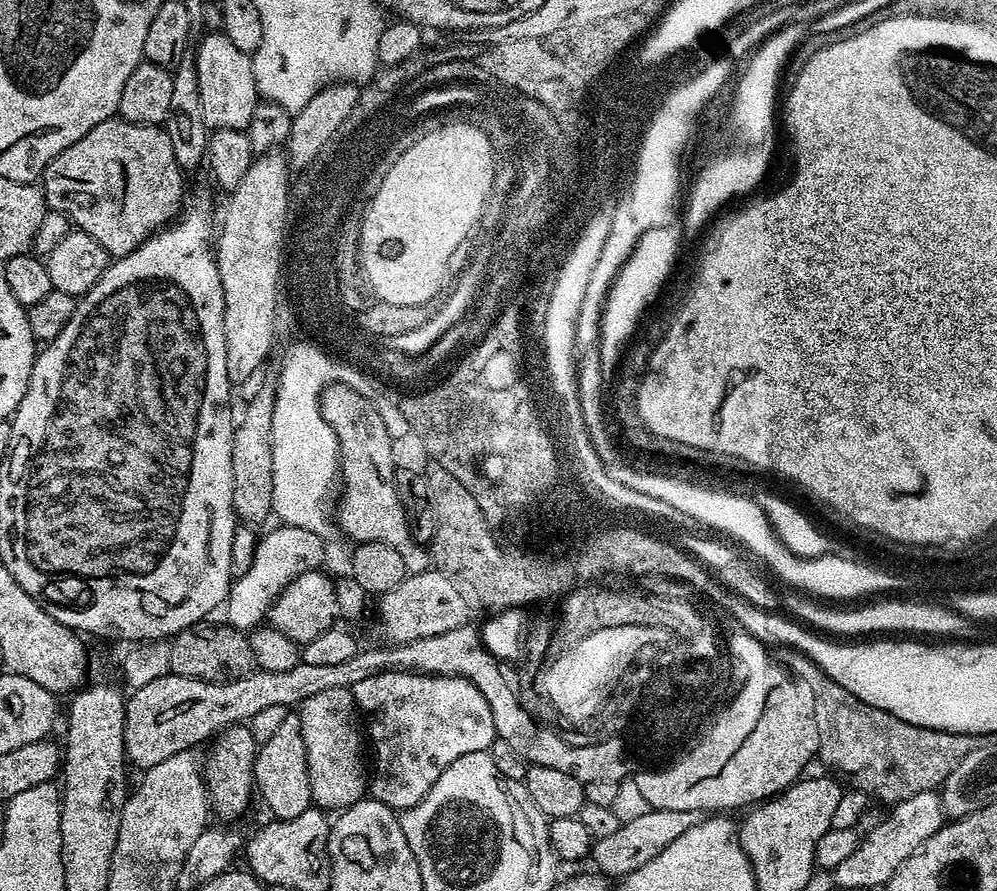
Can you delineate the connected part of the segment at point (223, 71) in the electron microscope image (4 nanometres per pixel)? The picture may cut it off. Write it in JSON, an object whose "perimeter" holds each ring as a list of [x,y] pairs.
{"perimeter":[[[209,31],[201,36],[195,45],[202,118],[212,130],[247,129],[250,118],[254,118],[254,110],[258,103],[256,72],[252,68],[252,56],[238,50],[238,46],[234,46],[234,42],[230,42],[230,38],[226,38],[223,31],[215,31]]]}

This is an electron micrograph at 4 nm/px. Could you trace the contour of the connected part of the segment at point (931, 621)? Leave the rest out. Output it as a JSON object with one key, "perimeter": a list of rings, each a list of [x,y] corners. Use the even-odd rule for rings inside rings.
{"perimeter":[[[788,592],[788,595],[784,598],[784,606],[789,611],[787,612],[791,617],[806,623],[809,627],[816,629],[817,631],[832,635],[839,636],[838,634],[866,634],[870,636],[873,634],[909,634],[912,636],[923,636],[922,634],[932,634],[934,636],[940,636],[942,634],[958,634],[966,625],[968,625],[967,619],[961,614],[956,614],[948,609],[937,608],[932,606],[930,602],[926,604],[914,604],[912,602],[894,601],[891,598],[884,599],[884,602],[878,602],[870,606],[864,606],[862,608],[856,608],[854,610],[834,610],[832,606],[826,606],[830,608],[824,608],[822,604],[817,601],[808,599],[803,595],[796,592]]]}

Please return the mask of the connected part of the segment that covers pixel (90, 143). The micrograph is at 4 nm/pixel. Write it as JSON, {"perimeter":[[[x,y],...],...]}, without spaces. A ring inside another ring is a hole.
{"perimeter":[[[113,118],[94,126],[74,146],[66,146],[62,154],[54,157],[44,168],[42,187],[51,211],[67,216],[79,231],[101,244],[109,257],[119,258],[138,250],[149,236],[179,217],[185,203],[184,179],[185,173],[175,161],[174,149],[163,127]]]}

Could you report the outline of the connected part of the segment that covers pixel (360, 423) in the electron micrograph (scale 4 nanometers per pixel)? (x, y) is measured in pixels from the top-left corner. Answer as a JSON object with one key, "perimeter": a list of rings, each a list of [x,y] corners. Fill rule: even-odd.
{"perimeter":[[[338,383],[325,387],[321,408],[340,447],[342,495],[334,512],[339,531],[341,528],[356,544],[386,542],[386,546],[394,546],[402,554],[404,570],[409,576],[429,571],[429,549],[410,534],[406,510],[398,498],[394,441],[386,430],[386,422],[382,422],[382,414],[359,390]]]}

